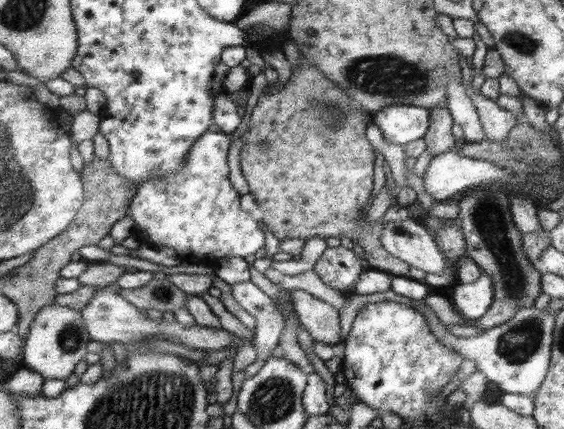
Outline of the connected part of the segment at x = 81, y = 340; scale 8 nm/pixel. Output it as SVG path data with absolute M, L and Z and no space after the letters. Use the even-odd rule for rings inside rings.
M51 302L43 306L30 323L22 345L22 365L36 371L44 380L64 380L73 371L73 365L85 355L85 345L89 341L89 336L79 310Z

